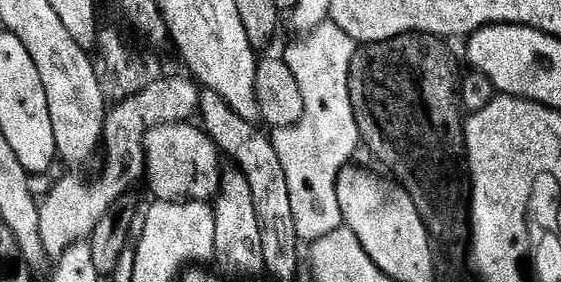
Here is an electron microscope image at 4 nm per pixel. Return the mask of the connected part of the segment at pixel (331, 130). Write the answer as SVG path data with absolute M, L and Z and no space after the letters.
M330 19L324 21L313 32L295 40L299 41L288 47L285 60L289 71L293 71L293 76L301 87L303 114L296 125L274 130L270 139L277 151L277 159L281 159L285 179L289 182L289 200L293 207L293 219L297 222L299 240L312 243L344 226L341 203L337 203L337 175L346 165L352 164L354 157L351 156L361 149L359 128L349 95L349 71L357 52L357 43Z

